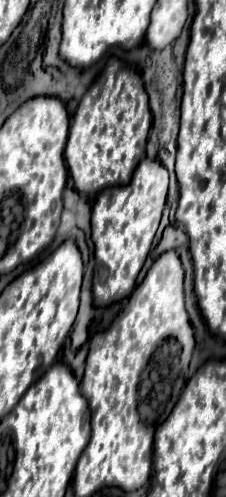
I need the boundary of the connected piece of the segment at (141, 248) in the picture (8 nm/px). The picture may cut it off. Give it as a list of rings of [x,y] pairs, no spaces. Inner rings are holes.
[[[142,159],[132,181],[124,187],[104,189],[92,207],[92,241],[94,241],[94,305],[108,307],[116,301],[128,299],[136,287],[136,277],[146,263],[158,231],[162,211],[168,195],[168,171],[152,159]]]

